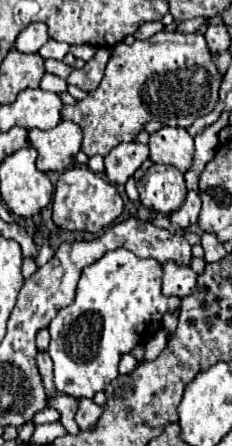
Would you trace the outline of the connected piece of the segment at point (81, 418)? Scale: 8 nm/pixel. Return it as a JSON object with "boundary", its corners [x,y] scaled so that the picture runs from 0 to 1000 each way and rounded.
{"boundary":[[[345,892],[345,915],[336,915],[336,924],[328,924],[328,946],[336,946],[336,955],[353,960],[353,964],[397,964],[405,955],[414,955],[414,946],[422,946],[422,937],[431,937],[431,928],[440,928],[440,915],[431,910],[414,910],[397,897],[379,897],[379,892]]]}

